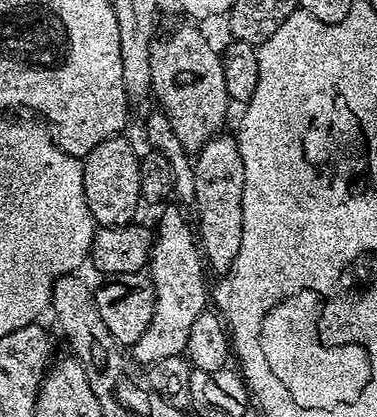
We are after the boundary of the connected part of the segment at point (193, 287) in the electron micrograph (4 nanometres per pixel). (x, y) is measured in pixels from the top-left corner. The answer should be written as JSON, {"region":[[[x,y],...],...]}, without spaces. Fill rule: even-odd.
{"region":[[[162,208],[161,222],[155,225],[153,251],[149,255],[147,272],[155,287],[155,311],[147,331],[131,347],[134,361],[142,367],[159,363],[159,359],[171,359],[171,355],[182,355],[187,347],[187,334],[199,315],[206,312],[205,300],[209,289],[205,286],[207,266],[201,255],[199,238],[194,226],[184,217],[182,210]]]}

